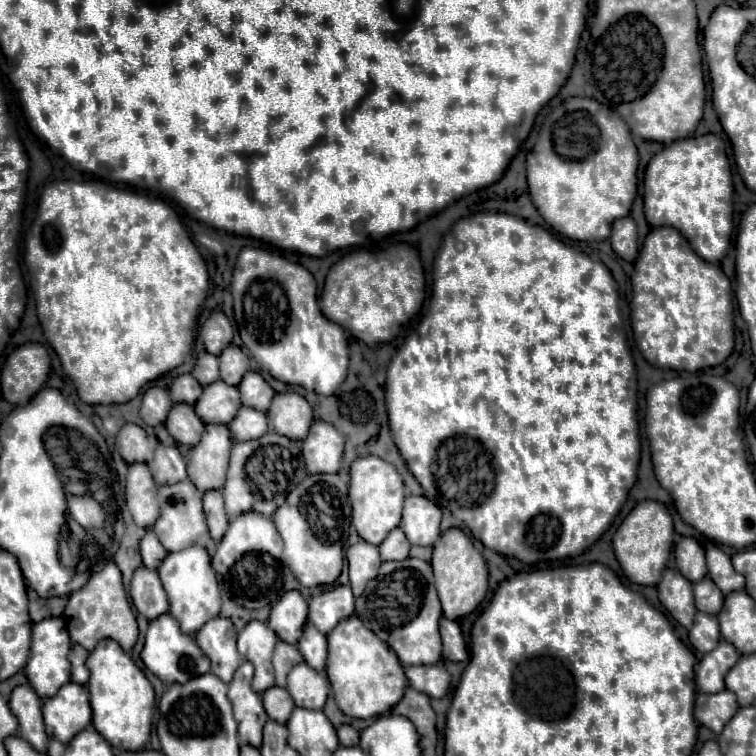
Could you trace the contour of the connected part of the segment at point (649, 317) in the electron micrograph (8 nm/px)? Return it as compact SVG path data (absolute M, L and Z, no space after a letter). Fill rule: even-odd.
M661 226L647 234L631 284L631 326L649 364L695 372L721 364L733 352L731 282L719 266L695 254L679 230Z

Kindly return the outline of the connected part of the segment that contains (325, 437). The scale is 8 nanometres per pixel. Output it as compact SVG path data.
M315 420L303 440L303 460L309 474L335 474L345 448L343 434L329 422Z

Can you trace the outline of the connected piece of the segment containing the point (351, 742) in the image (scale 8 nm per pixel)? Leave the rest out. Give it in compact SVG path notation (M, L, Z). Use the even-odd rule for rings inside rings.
M343 724L337 728L337 736L339 736L339 742L343 746L357 746L359 744L359 732L349 726L349 724Z

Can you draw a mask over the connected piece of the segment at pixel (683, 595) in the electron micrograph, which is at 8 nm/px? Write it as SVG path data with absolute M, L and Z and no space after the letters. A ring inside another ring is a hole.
M665 568L661 582L657 584L659 602L665 606L665 610L685 628L691 626L695 604L693 604L693 584L687 578L681 578L677 570Z

